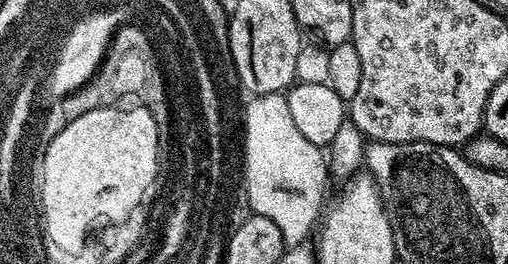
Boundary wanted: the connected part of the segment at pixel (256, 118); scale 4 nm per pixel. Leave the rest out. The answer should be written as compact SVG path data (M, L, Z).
M282 92L261 94L258 99L255 100L255 105L249 106L249 140L247 141L247 149L247 173L250 177L248 177L245 182L250 212L255 215L273 219L273 223L277 223L277 227L283 233L284 242L302 242L304 238L306 238L303 236L310 231L314 223L316 226L317 220L320 218L321 212L319 213L319 207L323 203L323 192L327 189L327 181L329 182L329 161L325 156L324 150L320 148L320 146L309 143L309 139L305 139L305 135L301 135L301 131L297 131L297 123L293 123L293 118L289 113L289 103L285 100Z

